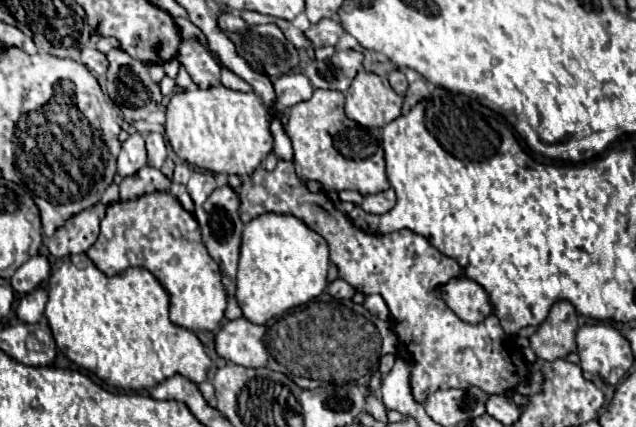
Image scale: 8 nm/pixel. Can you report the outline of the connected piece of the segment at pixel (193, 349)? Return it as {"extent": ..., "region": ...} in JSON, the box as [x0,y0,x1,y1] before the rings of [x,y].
{"extent":[46,253,212,389],"region":[[[86,253],[68,257],[48,281],[48,303],[46,317],[58,349],[76,365],[92,371],[96,377],[108,385],[120,389],[148,389],[156,383],[180,373],[192,383],[200,385],[206,381],[206,373],[212,365],[210,357],[204,351],[202,341],[188,329],[174,325],[168,317],[170,295],[160,285],[160,281],[144,267],[128,267],[118,275],[104,275]]]}

